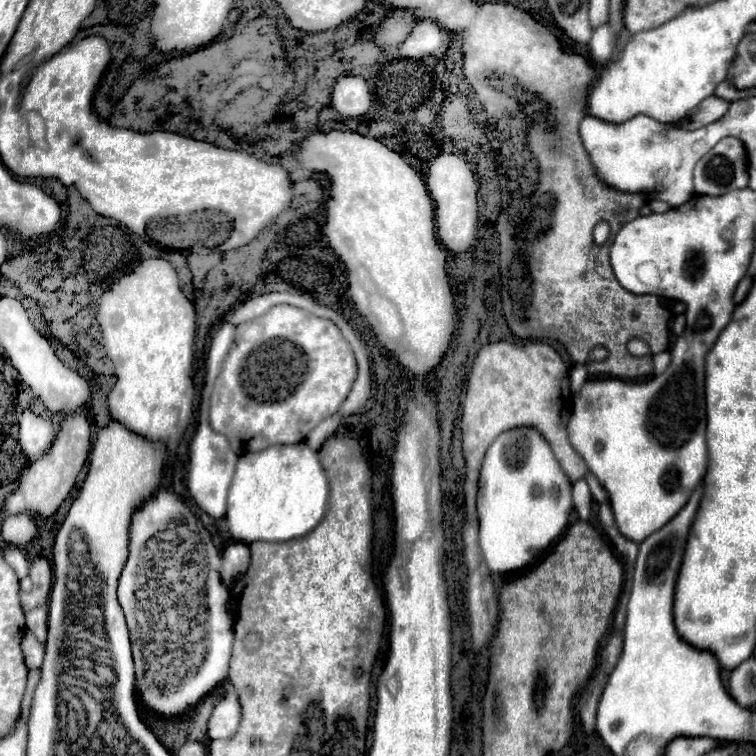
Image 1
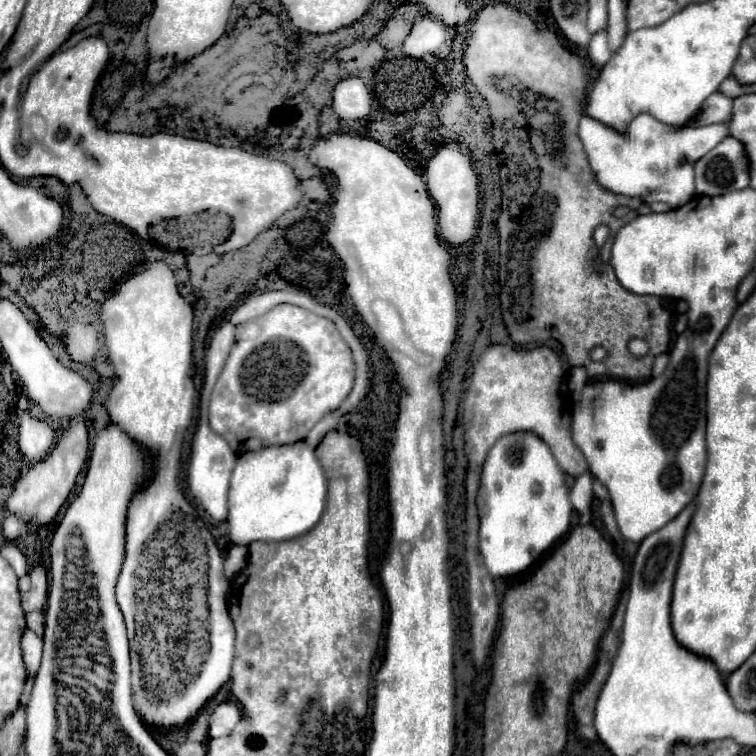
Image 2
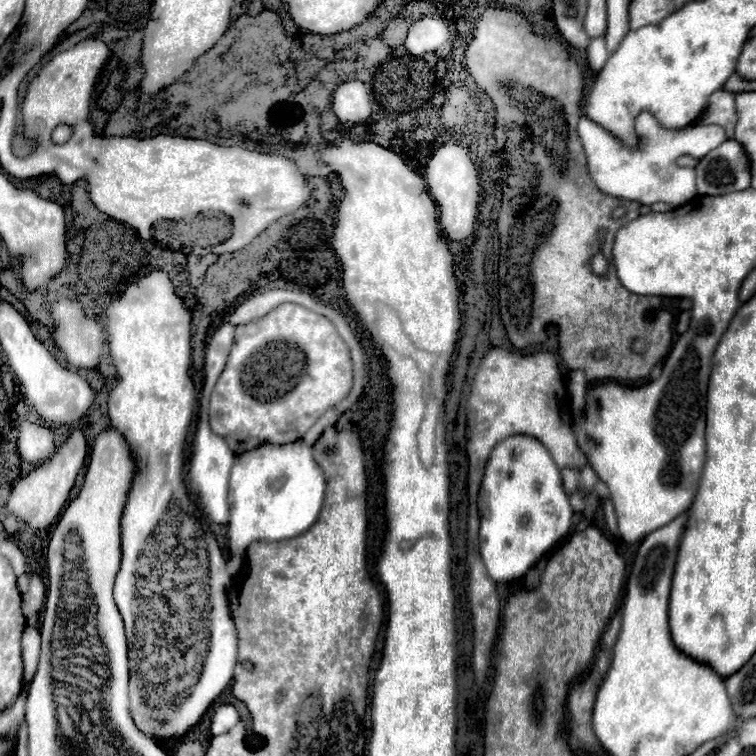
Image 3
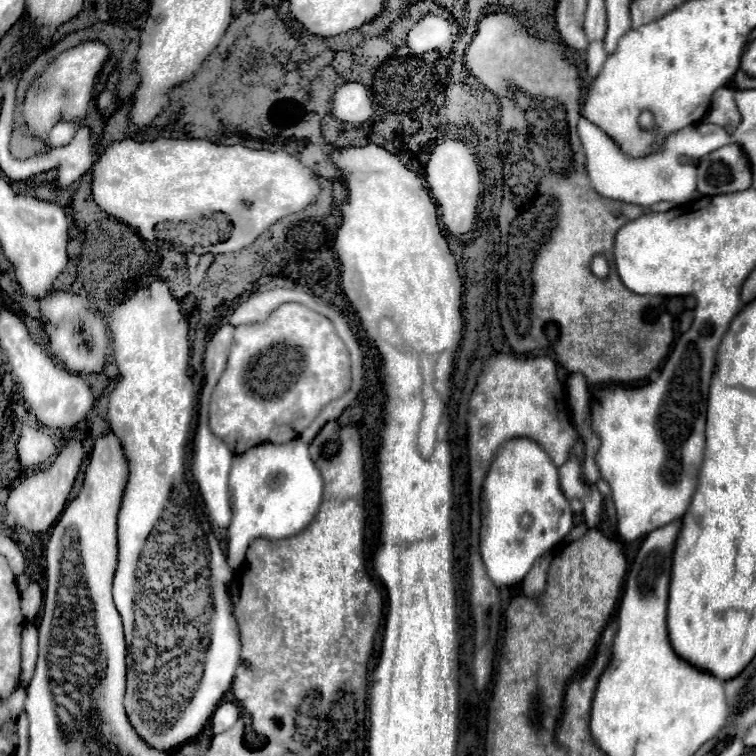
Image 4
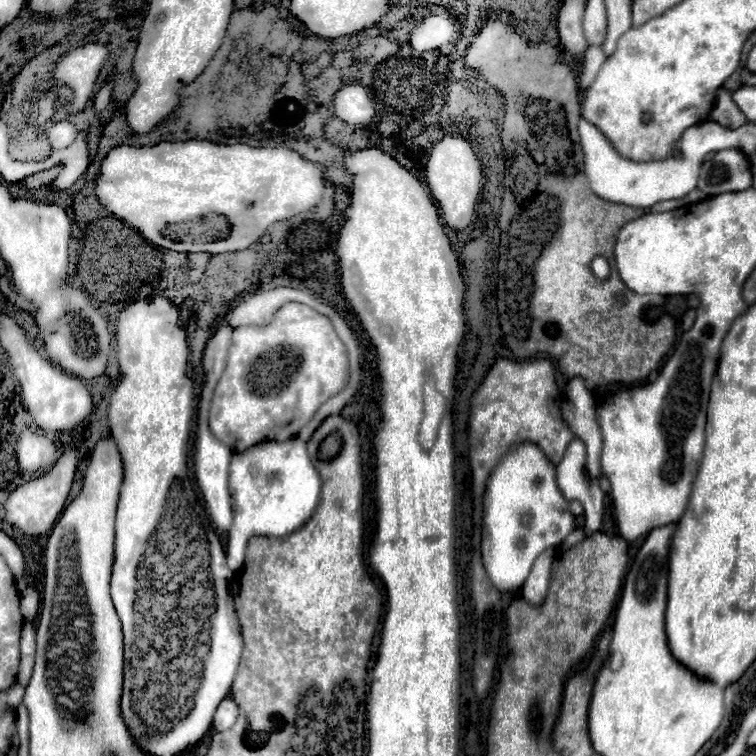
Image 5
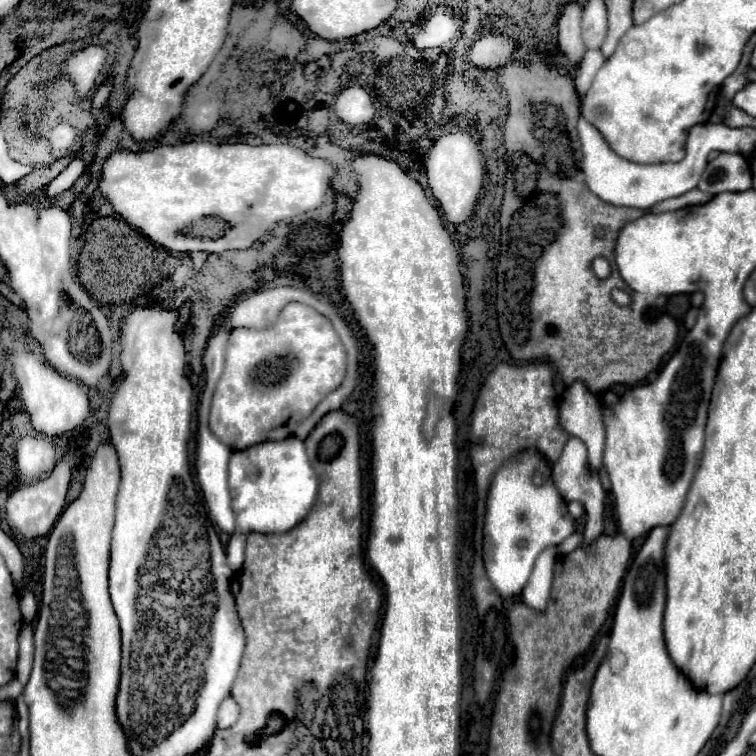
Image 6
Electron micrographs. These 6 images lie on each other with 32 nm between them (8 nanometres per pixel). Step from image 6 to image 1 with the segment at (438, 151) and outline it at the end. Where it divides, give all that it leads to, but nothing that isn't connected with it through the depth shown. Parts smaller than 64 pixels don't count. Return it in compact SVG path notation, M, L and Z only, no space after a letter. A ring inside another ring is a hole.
M440 154L428 172L428 192L436 202L436 228L438 240L454 254L464 256L474 242L476 236L476 214L478 214L478 198L476 198L476 182L470 172L470 166L462 156L456 154Z

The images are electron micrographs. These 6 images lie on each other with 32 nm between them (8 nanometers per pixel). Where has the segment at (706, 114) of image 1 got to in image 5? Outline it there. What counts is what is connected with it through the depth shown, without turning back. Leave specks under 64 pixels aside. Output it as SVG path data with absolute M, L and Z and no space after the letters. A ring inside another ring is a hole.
M720 88L716 92L716 104L714 104L710 120L722 124L728 130L736 130L738 126L742 126L746 122L746 118L742 116L742 112L738 110L738 106L732 100L732 94L726 92L724 88Z

